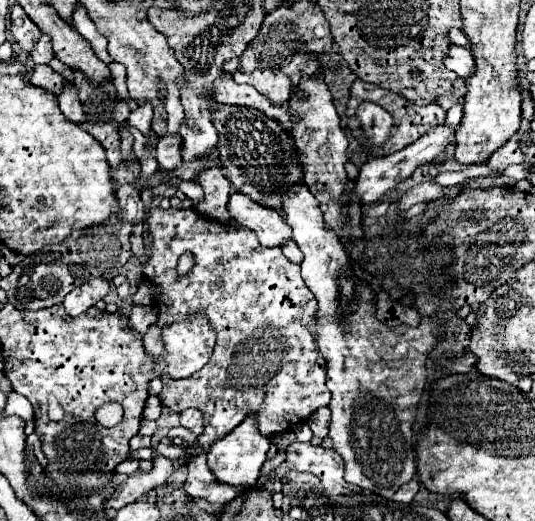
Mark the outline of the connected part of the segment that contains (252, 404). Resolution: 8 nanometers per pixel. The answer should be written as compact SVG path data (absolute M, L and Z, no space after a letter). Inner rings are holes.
M152 208L148 216L148 230L154 242L150 248L150 258L144 266L144 276L160 288L160 296L156 302L160 320L144 334L146 354L158 358L162 354L162 330L166 328L166 324L188 320L194 314L204 314L210 328L214 328L216 332L216 344L208 364L194 376L182 380L170 380L168 376L164 376L164 388L158 394L162 404L172 408L174 412L182 412L186 408L202 410L206 428L198 438L198 444L204 450L208 450L214 440L234 430L248 414L258 414L258 430L264 436L274 436L308 420L318 408L328 406L330 390L324 384L324 358L314 344L318 306L314 294L310 292L310 288L306 288L300 276L298 264L286 260L280 248L262 246L252 230L236 230L230 224L208 220L194 210ZM184 252L192 252L196 264L186 276L178 278L176 262Z

